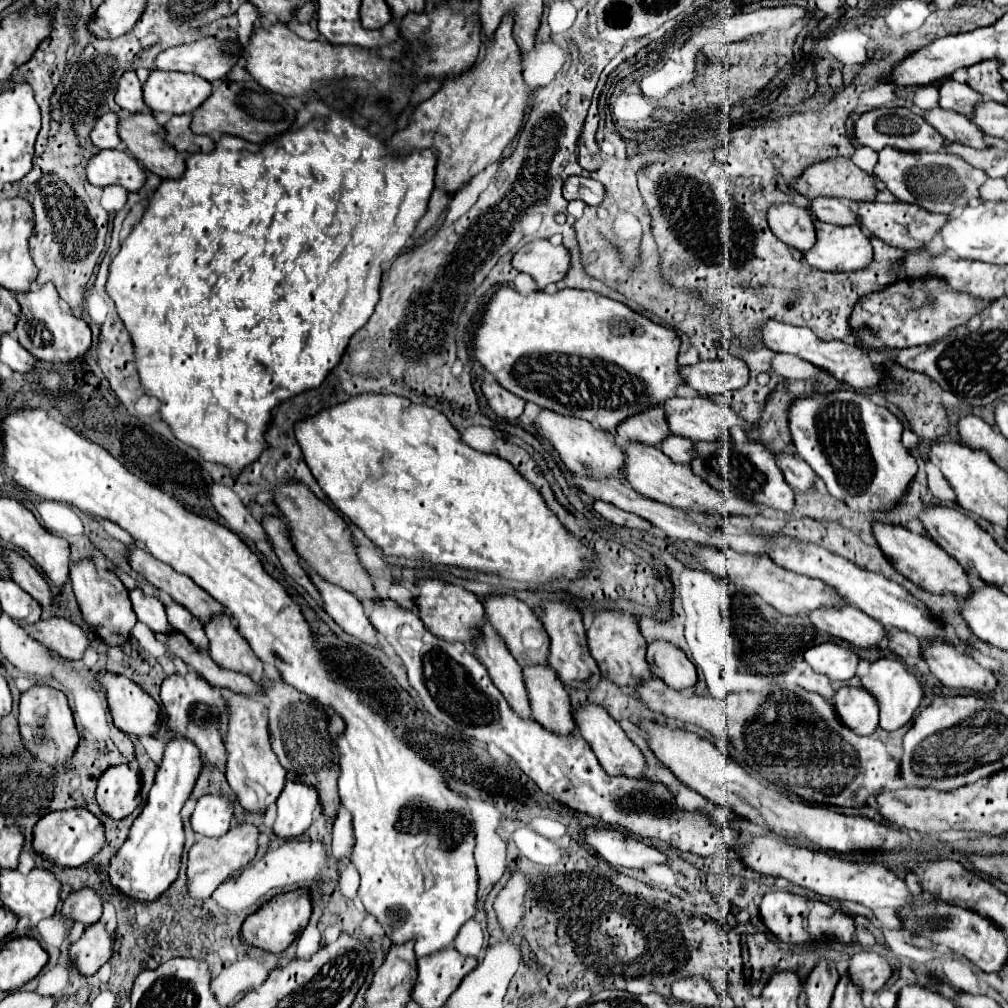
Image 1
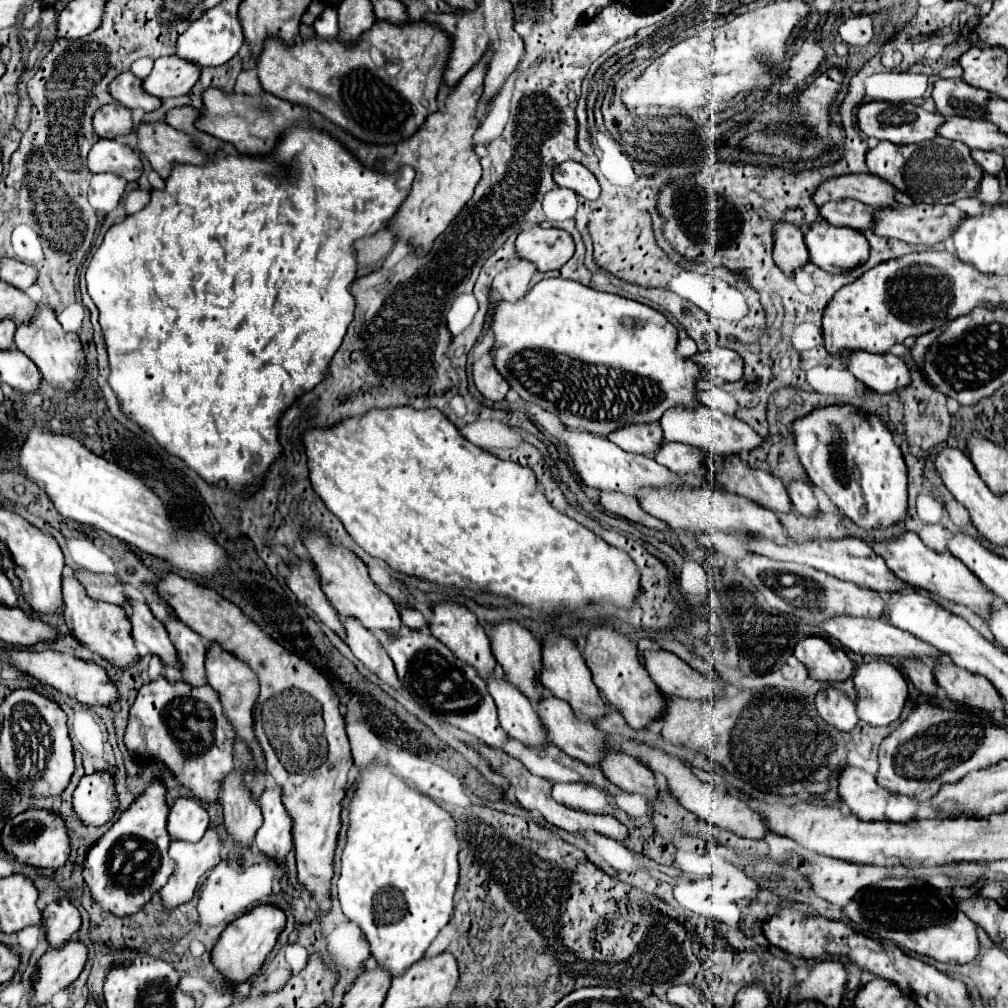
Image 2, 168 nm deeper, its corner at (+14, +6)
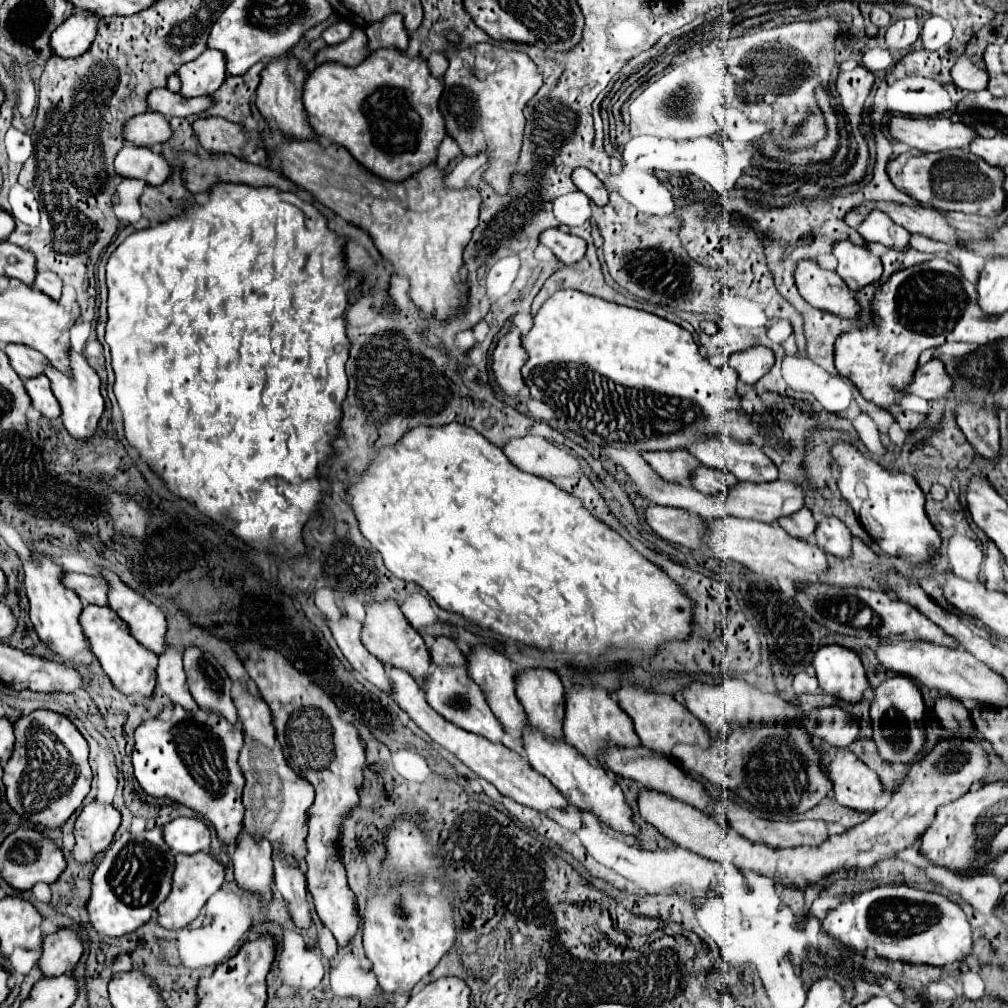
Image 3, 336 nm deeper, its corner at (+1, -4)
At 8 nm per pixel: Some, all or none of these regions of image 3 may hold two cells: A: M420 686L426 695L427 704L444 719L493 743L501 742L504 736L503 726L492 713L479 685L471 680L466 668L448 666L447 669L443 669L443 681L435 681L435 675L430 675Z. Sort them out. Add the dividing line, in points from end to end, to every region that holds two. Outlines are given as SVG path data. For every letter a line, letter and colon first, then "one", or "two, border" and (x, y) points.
A: one

